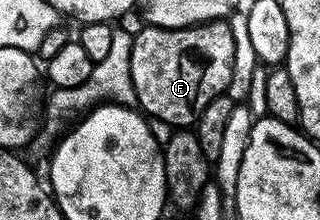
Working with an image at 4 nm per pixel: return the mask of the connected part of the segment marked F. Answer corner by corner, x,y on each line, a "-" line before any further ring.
228,21
205,22
202,26
188,26
182,30
168,30
146,24
139,33
133,35
131,48
131,80
134,81
136,105
150,119
173,126
169,128
189,128
219,95
226,93
231,84
232,66
235,60
235,42

